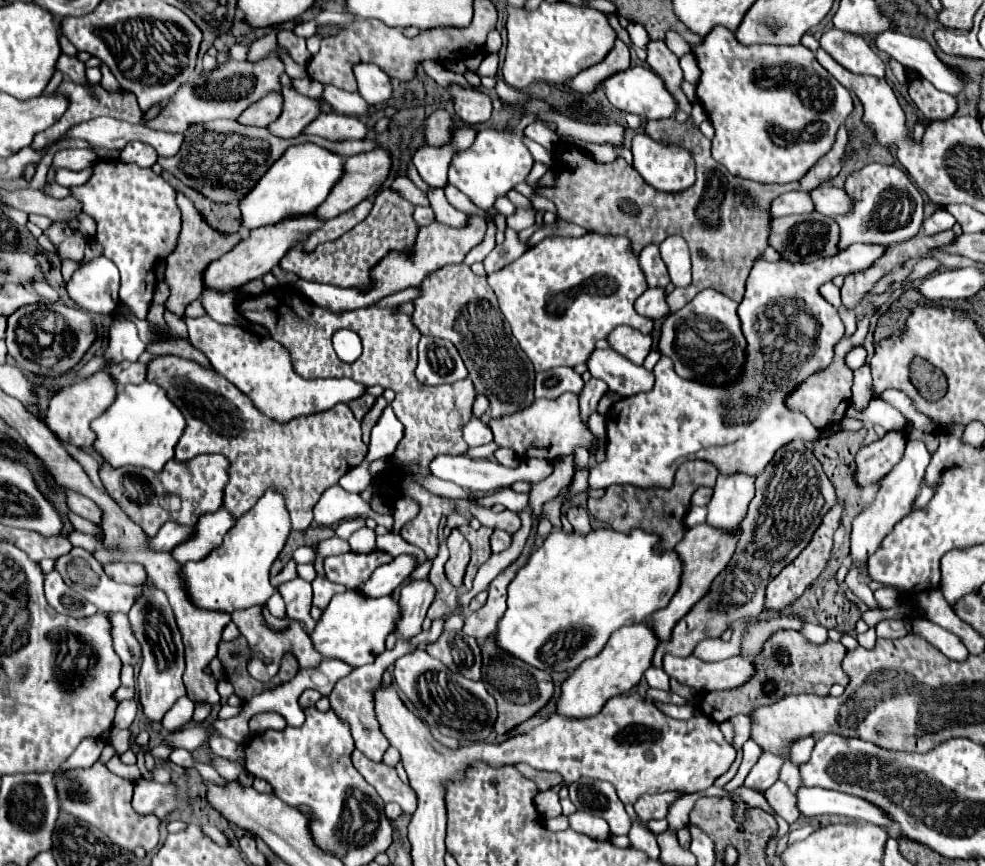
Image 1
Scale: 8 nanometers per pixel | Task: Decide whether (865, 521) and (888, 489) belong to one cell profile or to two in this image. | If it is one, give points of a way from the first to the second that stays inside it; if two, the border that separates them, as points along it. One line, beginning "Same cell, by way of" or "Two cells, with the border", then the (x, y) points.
Same cell, by way of (884, 512)

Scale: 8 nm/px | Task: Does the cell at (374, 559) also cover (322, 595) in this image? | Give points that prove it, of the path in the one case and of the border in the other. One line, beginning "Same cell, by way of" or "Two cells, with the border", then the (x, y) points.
Two cells, with the border (326, 576), (329, 578), (329, 581), (332, 581), (336, 584), (347, 586), (349, 589)

